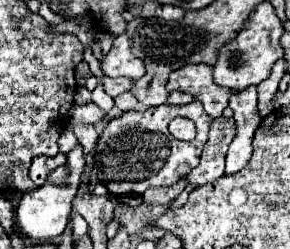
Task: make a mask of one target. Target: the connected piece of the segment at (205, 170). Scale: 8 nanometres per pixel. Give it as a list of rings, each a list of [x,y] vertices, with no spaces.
[[[222,116],[210,124],[210,134],[202,150],[202,160],[186,176],[188,184],[202,186],[202,184],[214,182],[218,176],[224,174],[224,158],[226,158],[228,144],[232,142],[232,130],[234,130],[234,118]]]

